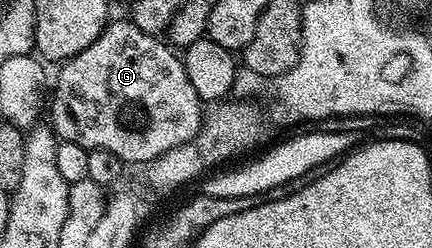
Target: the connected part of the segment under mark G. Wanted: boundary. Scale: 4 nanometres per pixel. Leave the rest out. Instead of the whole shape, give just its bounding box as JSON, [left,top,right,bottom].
[48,20,204,164]

